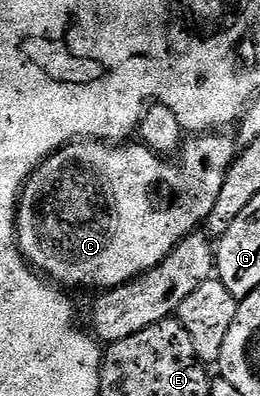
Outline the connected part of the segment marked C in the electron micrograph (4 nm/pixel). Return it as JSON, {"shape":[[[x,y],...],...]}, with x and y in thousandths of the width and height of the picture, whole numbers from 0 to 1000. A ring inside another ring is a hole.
{"shape":[[[762,338],[719,351],[665,409],[642,409],[604,384],[542,359],[396,359],[335,348],[250,364],[227,384],[204,384],[135,429],[127,442],[100,455],[96,472],[85,475],[85,490],[69,497],[69,626],[165,699],[188,702],[204,715],[254,732],[273,732],[269,727],[419,732],[454,727],[496,707],[519,707],[527,697],[546,697],[615,662],[631,662],[631,652],[646,652],[654,636],[681,624],[696,606],[715,604],[735,586],[804,558],[815,520],[831,520],[831,497],[846,492],[846,470],[862,470],[862,449],[900,409],[904,394],[923,381],[919,366],[900,366],[896,348],[869,341],[885,338]],[[623,455],[654,475],[623,475]]]}

